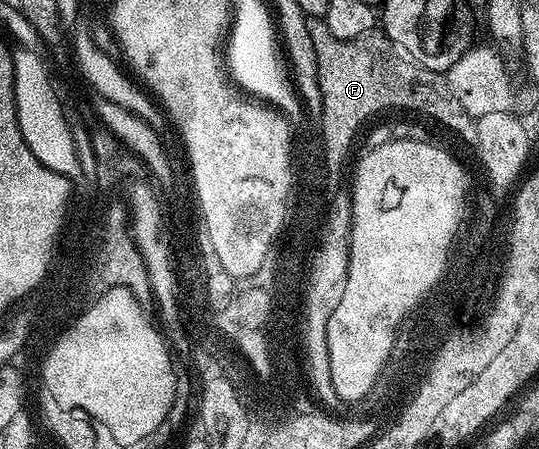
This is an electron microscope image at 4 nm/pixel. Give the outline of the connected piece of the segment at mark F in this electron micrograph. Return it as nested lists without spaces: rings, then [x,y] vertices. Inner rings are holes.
[[[308,17],[307,18],[307,26],[309,27],[309,39],[313,39],[313,52],[316,55],[316,67],[317,67],[317,79],[319,80],[320,91],[321,91],[321,111],[322,116],[325,119],[325,139],[333,139],[333,149],[331,149],[331,153],[339,153],[343,147],[352,148],[354,144],[354,137],[362,125],[363,120],[366,117],[371,117],[374,113],[379,113],[382,109],[403,109],[399,111],[410,111],[415,115],[422,115],[425,117],[432,117],[433,119],[442,119],[445,123],[451,123],[451,127],[455,127],[457,131],[461,131],[471,143],[477,143],[478,140],[478,132],[477,132],[477,119],[473,118],[469,115],[469,111],[465,111],[465,107],[461,107],[461,103],[457,103],[457,99],[453,99],[453,95],[449,91],[449,87],[447,86],[446,76],[442,73],[434,73],[433,71],[429,71],[425,66],[418,65],[417,62],[411,60],[410,57],[404,55],[400,50],[395,48],[395,44],[390,41],[382,31],[372,31],[370,33],[366,33],[365,35],[361,35],[357,39],[349,39],[348,41],[342,41],[341,39],[337,39],[337,35],[333,35],[333,31],[329,31],[329,27],[325,24],[322,17]]]

